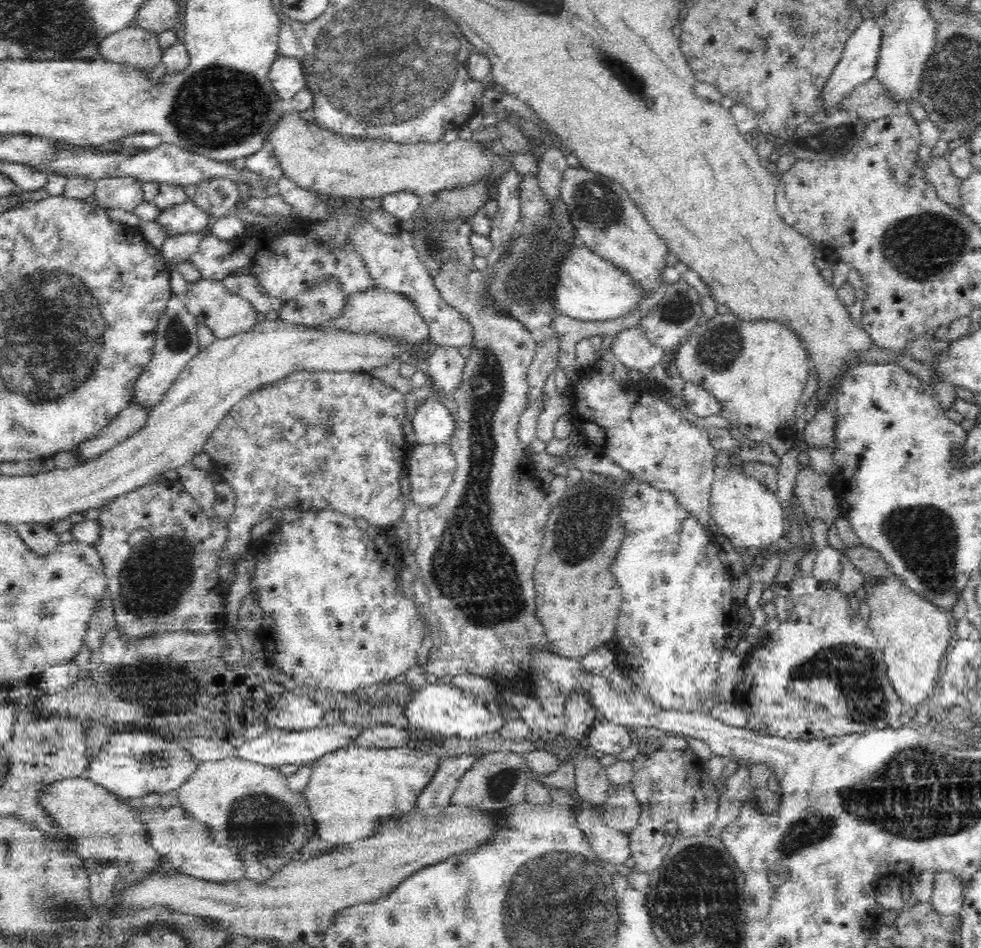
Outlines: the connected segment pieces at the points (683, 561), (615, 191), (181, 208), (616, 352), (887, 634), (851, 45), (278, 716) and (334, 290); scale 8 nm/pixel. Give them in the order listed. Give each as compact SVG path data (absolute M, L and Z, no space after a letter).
M632 479L630 482L624 481L626 494L621 498L622 518L625 520L627 527L627 535L624 544L618 552L618 560L614 560L612 564L612 573L617 577L617 583L624 588L623 603L621 604L621 614L618 617L618 624L615 634L618 635L618 648L616 659L618 667L627 676L631 677L635 690L641 692L653 700L654 704L659 704L662 709L682 709L694 710L694 712L709 713L710 708L716 703L714 702L714 680L716 680L716 664L722 656L722 651L726 648L726 634L739 622L738 602L732 596L732 575L728 574L728 569L724 572L724 564L720 560L718 549L712 544L711 536L708 531L702 527L698 519L686 511L674 498L674 495L668 491L659 491L646 483L637 482Z
M581 166L576 168L568 167L563 172L561 182L561 199L570 215L570 222L575 231L575 241L578 246L587 247L590 251L602 256L603 260L614 264L619 271L630 277L636 288L639 288L640 296L649 297L664 284L662 277L666 274L666 254L668 246L658 233L651 229L650 223L646 220L644 213L626 192L626 188L618 182L614 182L605 176L590 172Z
M188 200L163 209L155 222L169 237L201 232L208 226L208 220L208 213Z
M641 323L618 330L614 338L610 356L630 371L634 369L647 375L664 356L665 349L648 340L646 329Z
M892 572L886 576L862 573L861 596L870 608L868 626L882 649L887 675L904 704L918 706L929 698L937 686L942 656L952 638L950 611L926 599L905 585L901 576Z
M870 16L864 19L856 32L854 32L854 35L850 36L850 39L846 42L841 59L838 61L838 64L836 64L828 80L826 80L826 84L824 84L822 92L820 92L820 96L818 96L818 101L820 101L823 110L840 108L840 106L842 106L841 102L856 86L874 78L882 43L882 30L881 22Z
M286 692L284 696L272 698L272 708L268 710L265 726L276 729L306 731L322 725L322 708L298 708L296 710L296 696Z
M322 283L312 292L302 292L296 300L286 303L279 311L278 319L307 327L326 327L327 321L343 308L346 300L334 283Z

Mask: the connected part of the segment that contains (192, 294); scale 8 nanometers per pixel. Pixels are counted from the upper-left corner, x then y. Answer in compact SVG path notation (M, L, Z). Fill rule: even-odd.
M204 279L190 283L184 298L190 313L194 313L202 325L210 328L217 339L230 338L239 332L250 330L262 318L248 300L230 294L224 284L218 281Z

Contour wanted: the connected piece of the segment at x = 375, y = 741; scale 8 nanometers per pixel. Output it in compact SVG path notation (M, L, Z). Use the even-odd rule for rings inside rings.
M373 723L362 736L354 740L356 745L375 748L415 748L412 734L402 728L385 724Z

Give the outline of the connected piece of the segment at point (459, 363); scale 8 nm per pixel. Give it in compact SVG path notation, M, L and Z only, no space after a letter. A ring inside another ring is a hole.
M436 344L436 348L426 358L423 366L434 391L452 395L454 388L458 388L466 363L458 349L451 344Z

